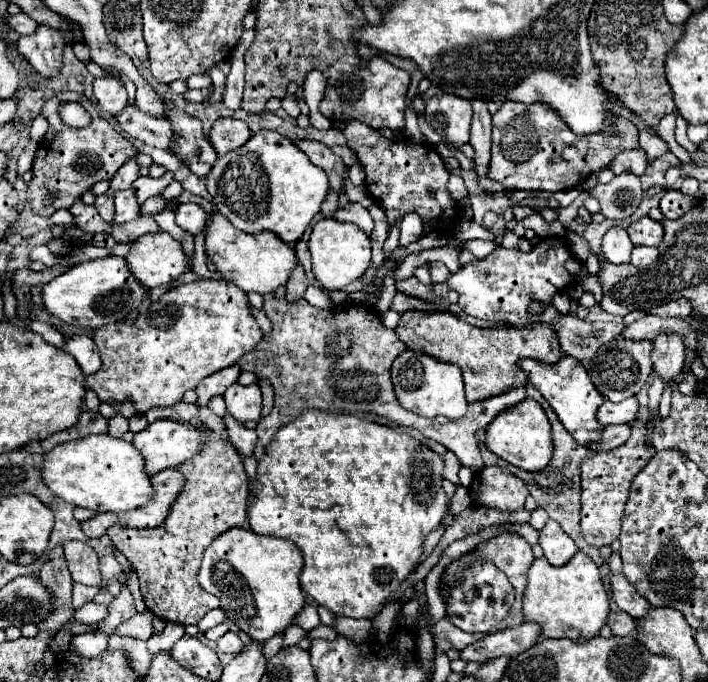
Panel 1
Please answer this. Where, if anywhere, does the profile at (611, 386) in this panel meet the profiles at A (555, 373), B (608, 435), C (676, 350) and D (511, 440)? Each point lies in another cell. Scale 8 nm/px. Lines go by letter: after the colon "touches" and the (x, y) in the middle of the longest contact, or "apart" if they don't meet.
A: touches (594, 385)
B: apart
C: touches (651, 357)
D: apart

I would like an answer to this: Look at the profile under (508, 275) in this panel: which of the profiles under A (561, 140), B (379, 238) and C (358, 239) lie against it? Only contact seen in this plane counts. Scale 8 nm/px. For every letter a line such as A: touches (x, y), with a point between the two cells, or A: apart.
A: apart
B: apart
C: apart

